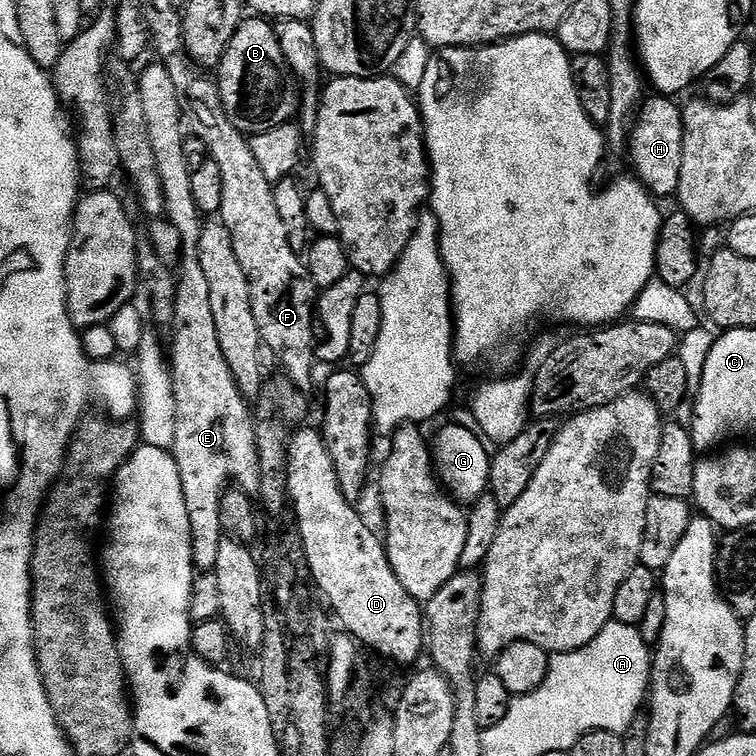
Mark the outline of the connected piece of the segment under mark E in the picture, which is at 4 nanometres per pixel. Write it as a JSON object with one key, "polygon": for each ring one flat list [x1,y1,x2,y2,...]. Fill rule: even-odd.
{"polygon":[[153,62,143,73,139,73,142,90,142,110,146,114,146,131,150,134,150,147,154,149,154,158,158,162,158,174,162,174,162,194,166,194,164,216,178,229,182,236,184,255,180,257,180,266,176,278,176,297,174,298,174,322,170,329,170,367,172,385,174,386,174,406,178,410,178,426,174,433,172,457,176,460,178,474,182,478,182,494,186,498,186,514,190,514,190,534,192,535,192,562,197,569,208,570,213,567,218,555,218,546,222,537,220,531,220,499,224,489,233,484,249,494,259,493,260,467,256,453,256,425,254,412,249,401,238,390,226,358,222,358,222,346,218,346,218,330,214,330,214,313,210,307,210,281,202,271,202,262,198,262,198,238,202,238,205,221,194,202,194,193,190,187,190,173,186,170,186,125,178,106,178,90,170,79,167,68,159,62]]}

